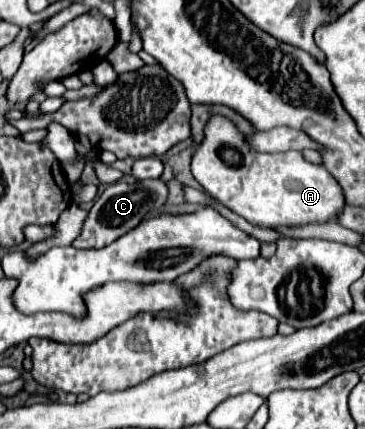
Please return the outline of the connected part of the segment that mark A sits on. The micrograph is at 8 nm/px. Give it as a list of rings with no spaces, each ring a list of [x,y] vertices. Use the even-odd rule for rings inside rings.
[[[222,116],[210,118],[204,134],[204,142],[192,156],[192,176],[218,204],[230,208],[250,224],[276,230],[280,226],[324,224],[342,216],[346,206],[344,192],[324,166],[306,162],[300,152],[258,154],[242,142],[244,136]]]

